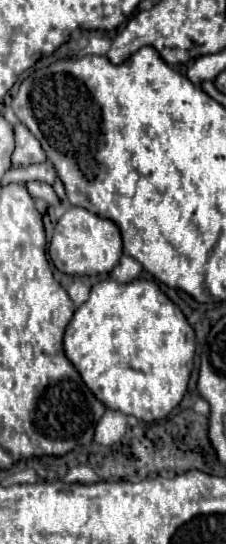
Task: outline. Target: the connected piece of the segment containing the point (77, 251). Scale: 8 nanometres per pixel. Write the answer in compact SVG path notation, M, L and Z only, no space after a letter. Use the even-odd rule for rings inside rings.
M70 207L58 221L48 247L50 259L62 273L68 275L98 275L110 273L122 257L122 237L114 221L98 217L84 207Z

